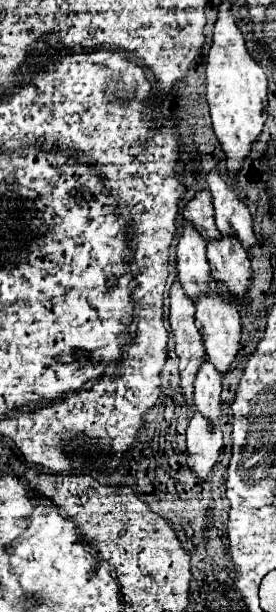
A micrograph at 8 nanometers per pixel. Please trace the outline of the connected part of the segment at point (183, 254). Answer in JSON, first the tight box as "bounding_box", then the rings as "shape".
{"bounding_box":[177,224,211,300],"shape":[[[185,224],[177,244],[177,270],[183,290],[191,300],[195,300],[207,290],[205,282],[211,276],[209,262],[205,256],[205,246],[207,242],[201,238],[201,234],[197,234],[193,226]]]}

